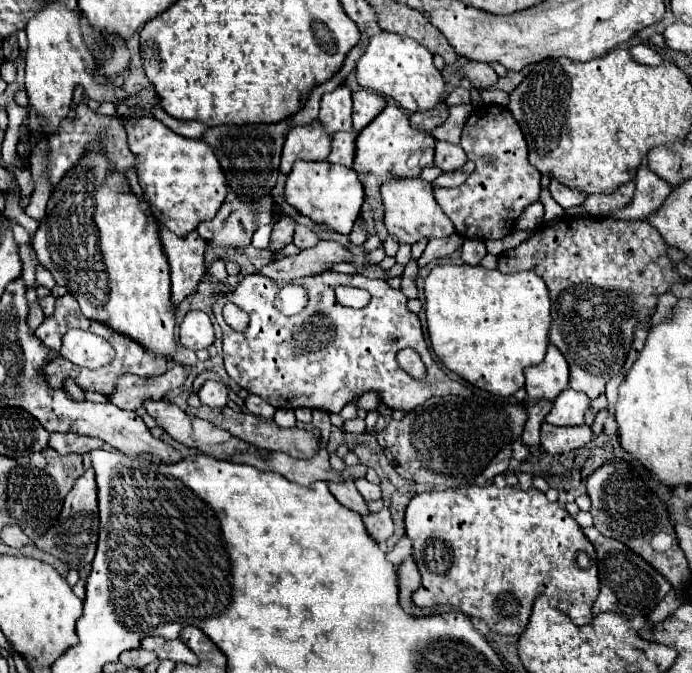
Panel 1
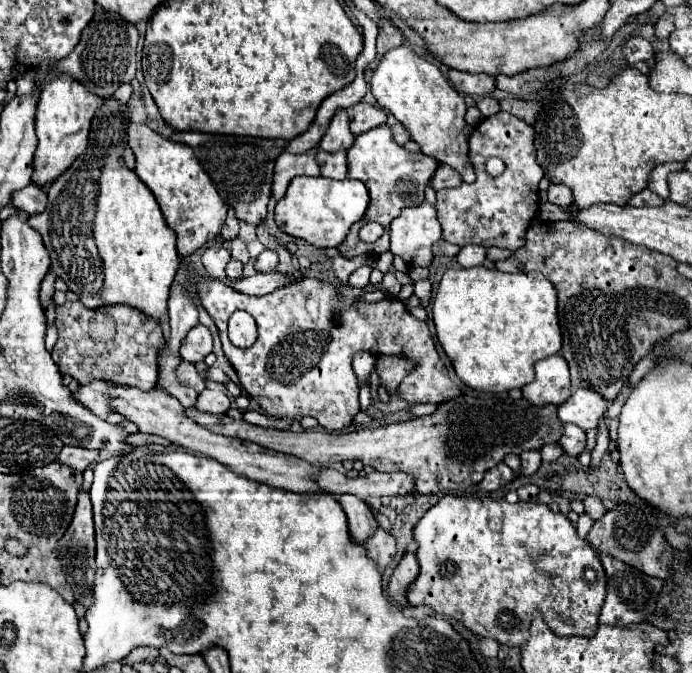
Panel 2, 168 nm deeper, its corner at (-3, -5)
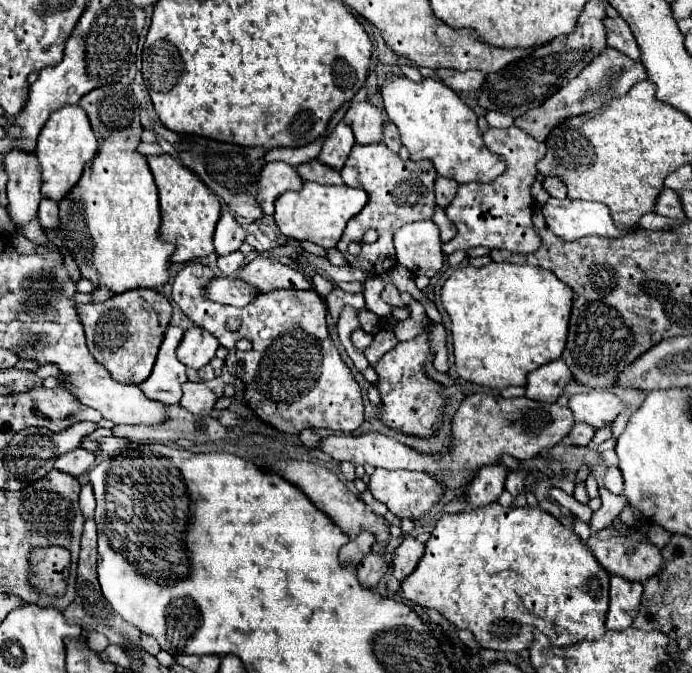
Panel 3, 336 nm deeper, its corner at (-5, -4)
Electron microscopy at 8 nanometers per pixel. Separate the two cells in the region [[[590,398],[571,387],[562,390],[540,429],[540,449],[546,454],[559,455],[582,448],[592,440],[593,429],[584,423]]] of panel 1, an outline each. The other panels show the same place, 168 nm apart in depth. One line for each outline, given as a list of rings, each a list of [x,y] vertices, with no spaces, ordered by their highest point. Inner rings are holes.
[[[567,387],[552,402],[544,422],[560,427],[582,426],[591,401],[585,393]]]
[[[544,422],[540,429],[540,449],[550,455],[569,453],[586,446],[592,437],[593,429],[585,423],[582,426],[560,427]]]

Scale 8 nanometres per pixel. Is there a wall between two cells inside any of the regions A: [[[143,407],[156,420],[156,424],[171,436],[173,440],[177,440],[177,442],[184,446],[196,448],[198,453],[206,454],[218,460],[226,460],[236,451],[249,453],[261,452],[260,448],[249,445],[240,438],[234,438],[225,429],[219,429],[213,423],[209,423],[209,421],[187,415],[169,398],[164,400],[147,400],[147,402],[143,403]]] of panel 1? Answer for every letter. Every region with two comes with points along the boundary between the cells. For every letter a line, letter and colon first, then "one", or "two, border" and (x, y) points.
A: one

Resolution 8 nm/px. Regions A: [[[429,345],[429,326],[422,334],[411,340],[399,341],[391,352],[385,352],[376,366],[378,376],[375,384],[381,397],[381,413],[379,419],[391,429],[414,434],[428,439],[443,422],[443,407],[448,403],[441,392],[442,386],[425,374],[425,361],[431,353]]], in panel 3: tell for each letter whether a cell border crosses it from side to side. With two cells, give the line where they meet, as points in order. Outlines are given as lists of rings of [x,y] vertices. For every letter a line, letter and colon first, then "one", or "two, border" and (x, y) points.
A: one

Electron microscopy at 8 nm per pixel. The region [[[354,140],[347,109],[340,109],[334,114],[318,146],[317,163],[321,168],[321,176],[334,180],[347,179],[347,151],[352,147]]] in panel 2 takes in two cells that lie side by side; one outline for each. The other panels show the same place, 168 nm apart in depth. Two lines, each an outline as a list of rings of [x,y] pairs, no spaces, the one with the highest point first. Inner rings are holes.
[[[340,109],[330,121],[330,126],[322,136],[318,148],[329,154],[347,152],[352,147],[354,140],[355,136],[349,127],[347,109]]]
[[[318,150],[317,163],[321,168],[321,176],[334,180],[347,179],[347,152],[329,154],[326,151]]]

